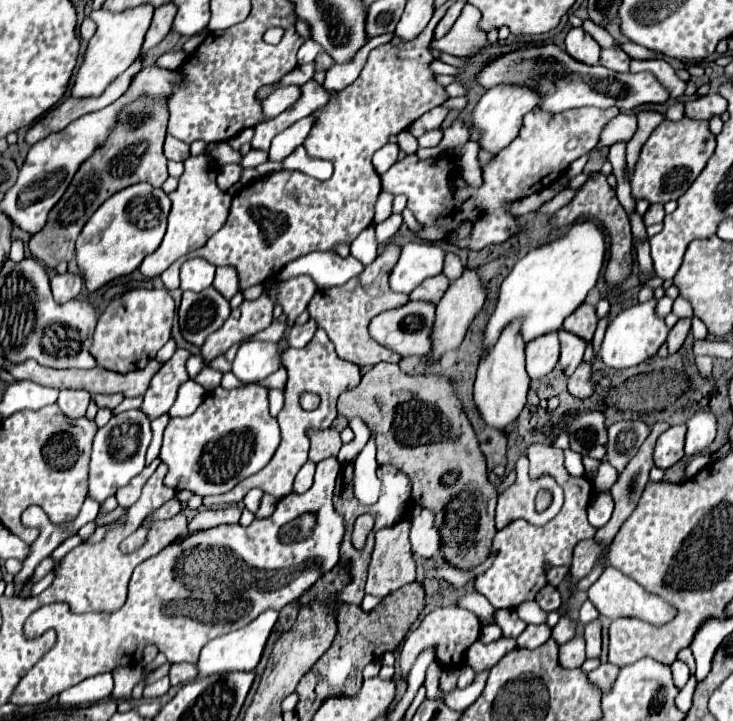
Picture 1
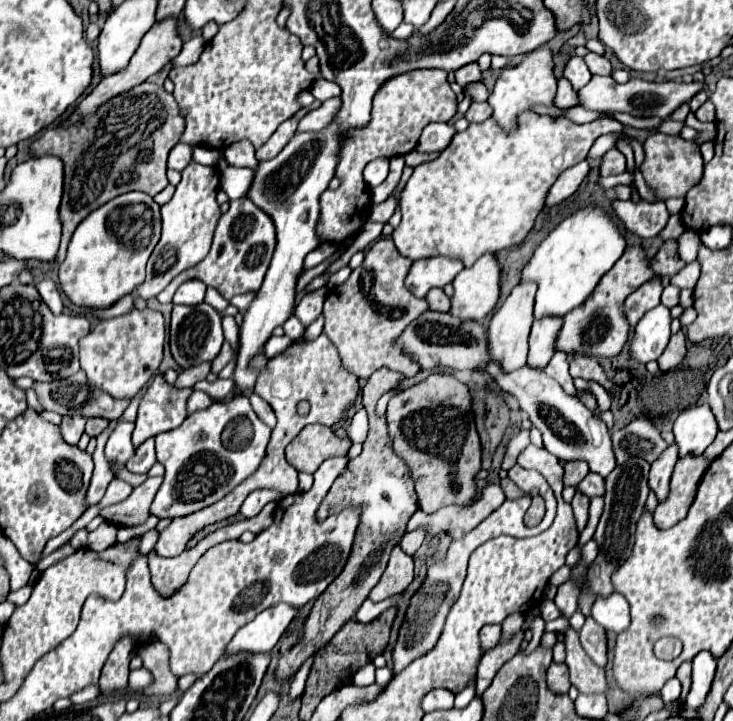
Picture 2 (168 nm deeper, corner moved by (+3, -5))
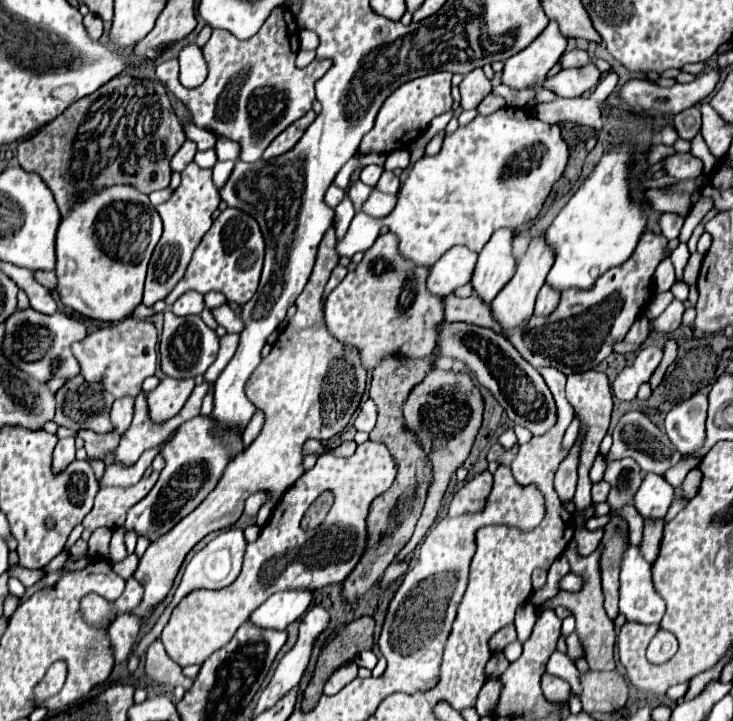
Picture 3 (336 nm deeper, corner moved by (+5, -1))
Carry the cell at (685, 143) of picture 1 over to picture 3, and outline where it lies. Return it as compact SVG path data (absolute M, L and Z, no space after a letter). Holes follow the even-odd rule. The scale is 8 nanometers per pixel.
M675 152L667 158L663 158L663 172L665 172L665 176L671 176L675 180L695 178L703 172L703 162L699 158L695 158L691 152L687 152L687 154Z

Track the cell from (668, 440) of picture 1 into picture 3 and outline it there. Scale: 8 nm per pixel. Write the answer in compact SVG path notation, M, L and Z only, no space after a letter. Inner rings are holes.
M647 474L635 494L635 508L643 518L663 518L673 500L675 488L663 474Z

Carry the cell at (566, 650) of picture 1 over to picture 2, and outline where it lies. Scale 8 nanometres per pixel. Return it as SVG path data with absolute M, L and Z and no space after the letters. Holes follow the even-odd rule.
M551 664L547 670L547 686L555 694L567 694L571 688L567 666L565 664Z

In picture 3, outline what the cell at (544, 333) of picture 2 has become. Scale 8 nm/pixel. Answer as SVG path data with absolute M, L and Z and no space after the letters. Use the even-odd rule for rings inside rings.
M543 286L537 296L535 316L549 316L551 312L555 312L559 306L559 298L561 298L561 294L553 294L553 290L549 290L549 286Z

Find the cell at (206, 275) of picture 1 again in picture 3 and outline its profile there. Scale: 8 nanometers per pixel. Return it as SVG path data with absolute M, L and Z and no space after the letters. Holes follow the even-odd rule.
M195 290L185 292L185 294L183 294L181 298L177 298L177 302L171 306L171 310L173 310L175 314L181 314L181 316L185 316L185 314L201 314L203 308L205 308L205 304L203 304L203 294L195 292Z

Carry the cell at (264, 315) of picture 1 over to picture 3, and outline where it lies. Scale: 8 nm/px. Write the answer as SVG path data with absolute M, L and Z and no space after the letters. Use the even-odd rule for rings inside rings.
M165 376L159 382L159 386L155 390L151 390L147 396L151 418L155 422L163 422L163 420L175 416L181 410L181 406L185 404L185 400L189 398L193 386L195 386L193 378L177 380L177 378ZM173 400L179 400L179 402L173 402Z

